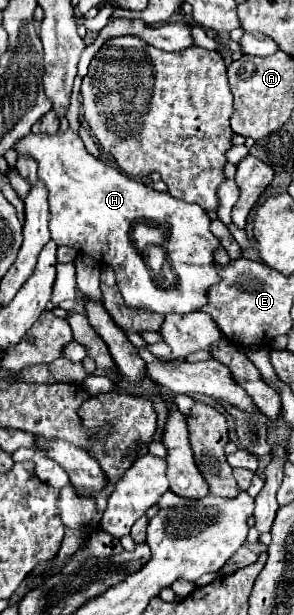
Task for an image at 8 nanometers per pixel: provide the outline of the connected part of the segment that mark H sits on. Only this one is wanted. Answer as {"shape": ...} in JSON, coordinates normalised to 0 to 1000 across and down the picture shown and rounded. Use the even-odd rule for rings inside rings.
{"shape":[[[245,210],[177,220],[102,216],[54,233],[54,246],[122,259],[129,288],[170,311],[170,379],[184,395],[252,402],[340,431],[374,431],[395,441],[401,467],[435,499],[510,502],[544,512],[633,512],[701,496],[701,470],[741,460],[728,408],[748,395],[721,382],[714,353],[680,333],[524,311],[395,272],[347,265],[293,246],[279,226]],[[503,359],[571,372],[558,389],[565,428],[544,447],[510,441],[497,421],[463,408],[442,389],[449,372]]]}

